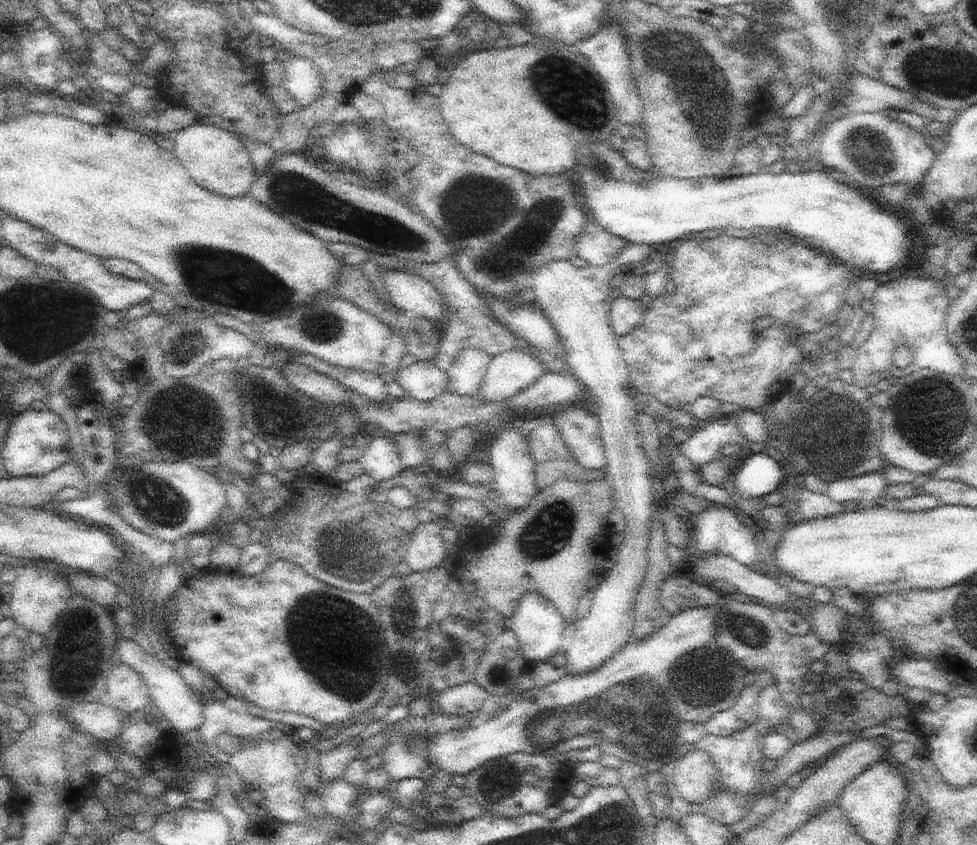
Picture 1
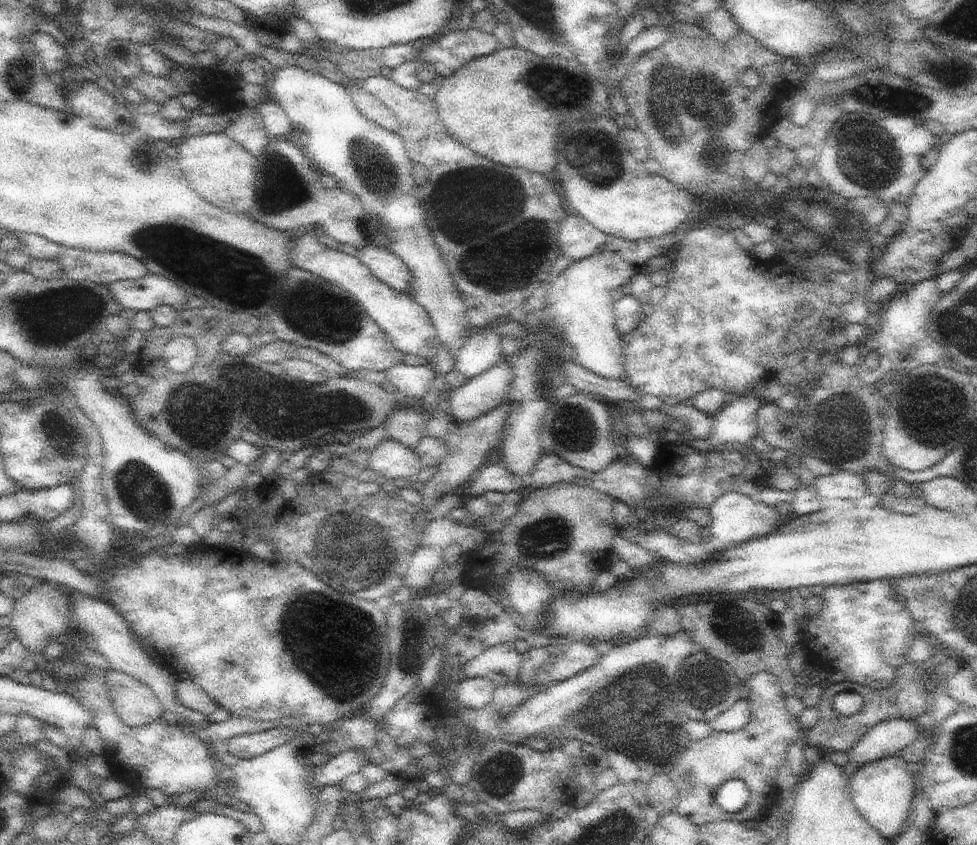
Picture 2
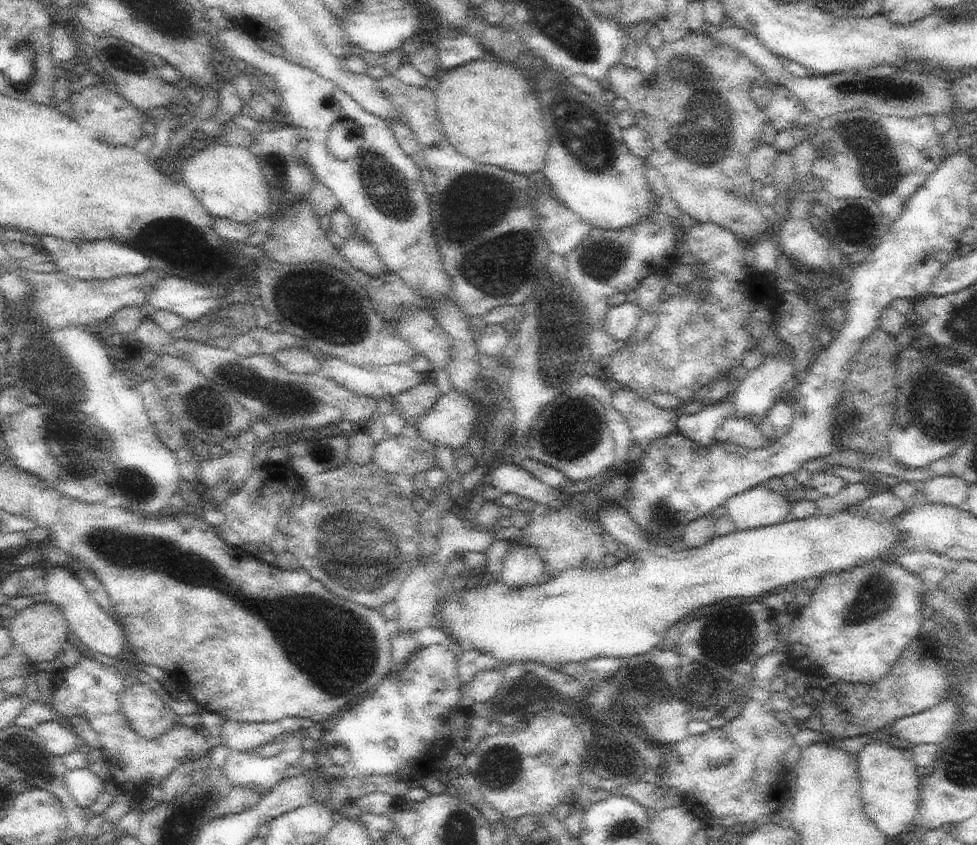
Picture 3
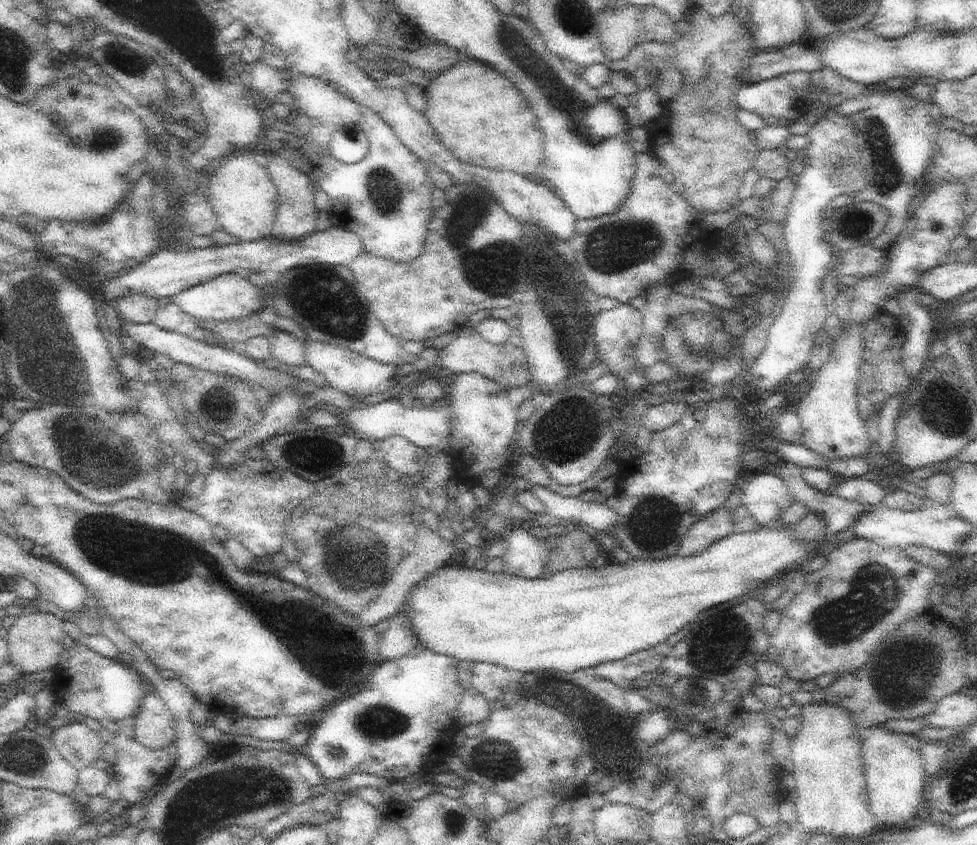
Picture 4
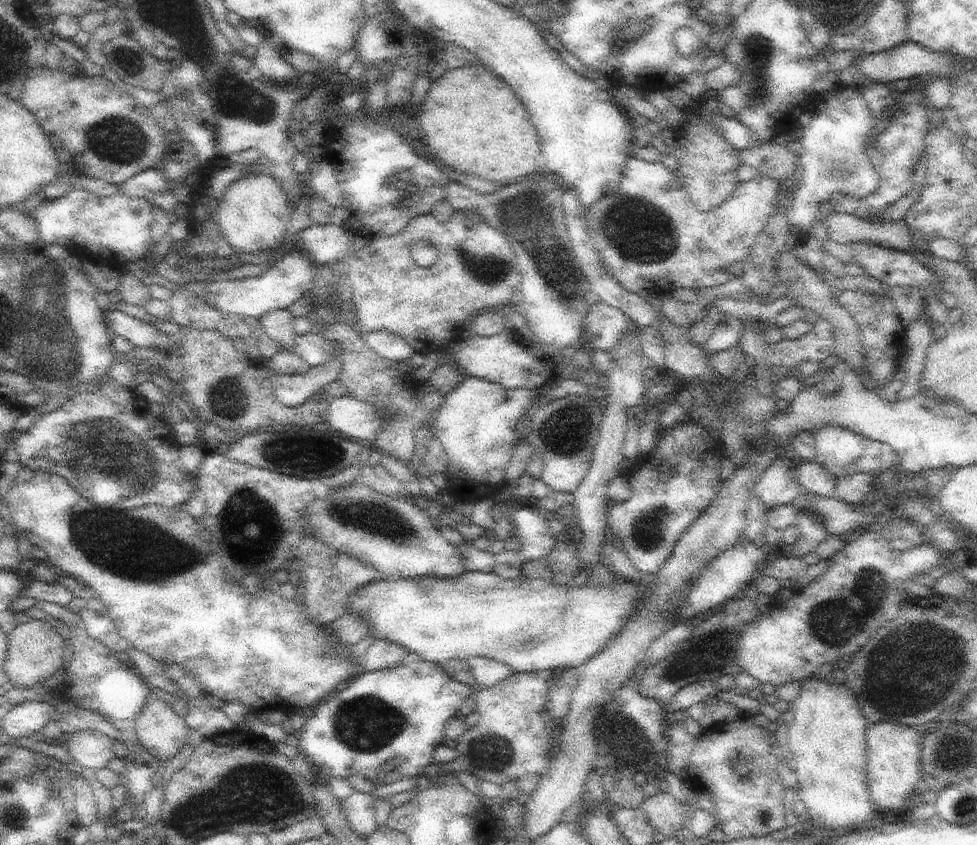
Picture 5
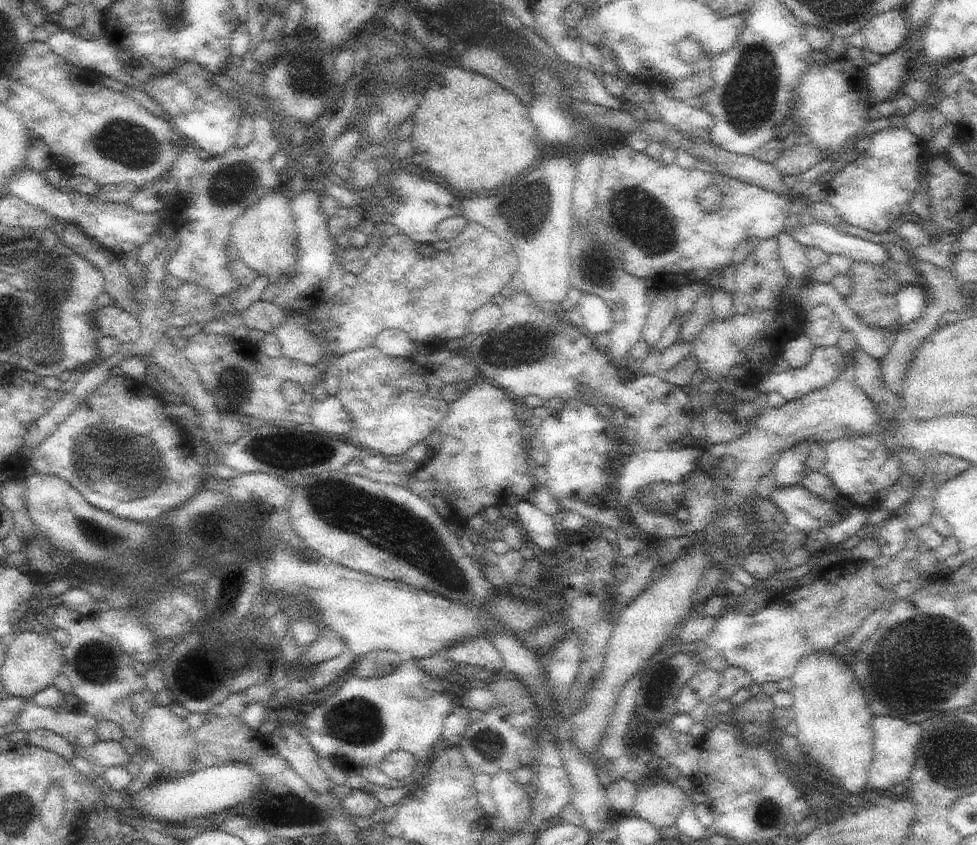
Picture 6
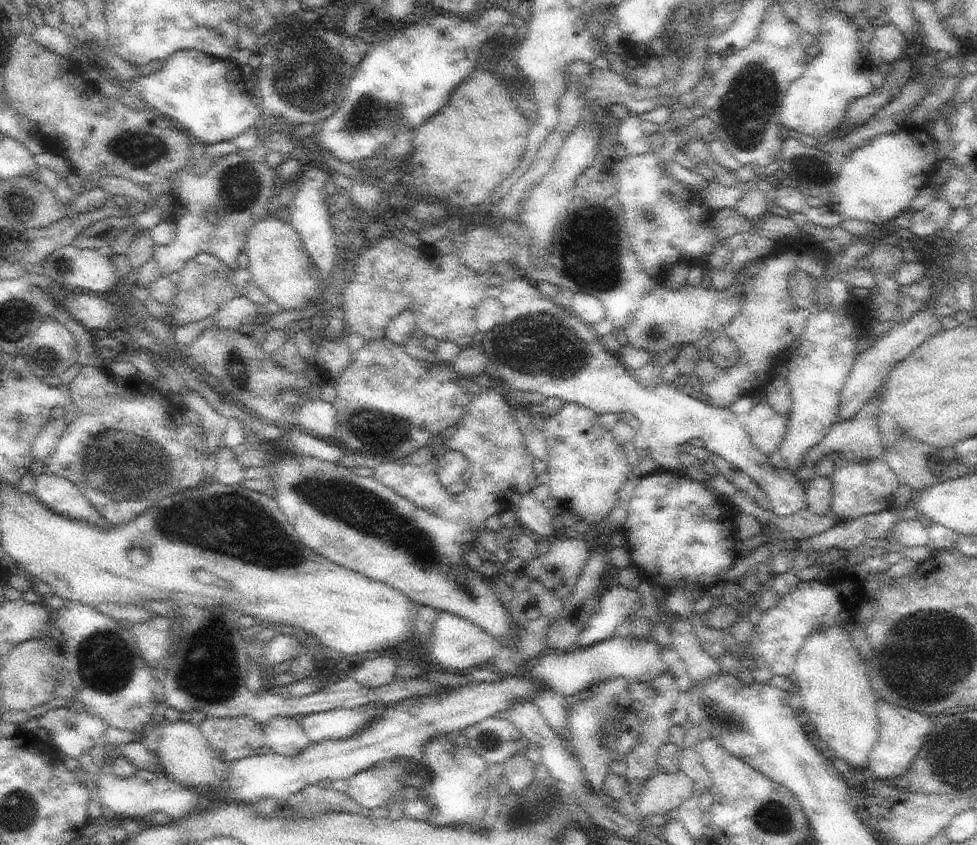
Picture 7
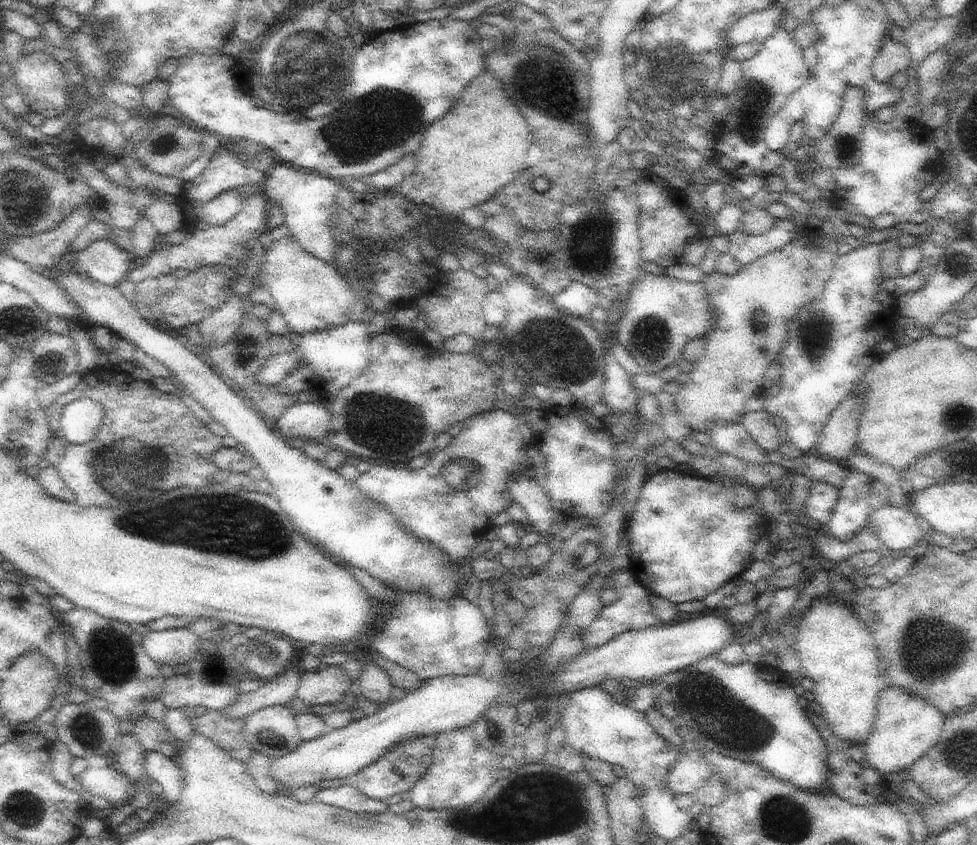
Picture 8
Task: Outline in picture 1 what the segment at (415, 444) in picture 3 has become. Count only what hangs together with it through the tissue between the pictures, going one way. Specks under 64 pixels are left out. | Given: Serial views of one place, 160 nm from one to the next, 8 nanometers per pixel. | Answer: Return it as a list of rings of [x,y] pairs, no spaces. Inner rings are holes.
[[[384,436],[373,438],[368,450],[359,461],[365,473],[377,482],[390,480],[405,469],[397,444]]]

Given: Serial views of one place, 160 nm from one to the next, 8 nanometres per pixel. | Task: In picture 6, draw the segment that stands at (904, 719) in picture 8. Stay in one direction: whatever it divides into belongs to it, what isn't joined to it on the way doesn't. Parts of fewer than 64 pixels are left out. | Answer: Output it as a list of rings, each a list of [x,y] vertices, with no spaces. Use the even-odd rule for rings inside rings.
[[[890,715],[875,716],[873,727],[875,730],[874,754],[868,780],[877,791],[888,791],[890,786],[908,780],[914,770],[916,752],[922,742],[922,728],[918,724],[910,724],[903,718]]]

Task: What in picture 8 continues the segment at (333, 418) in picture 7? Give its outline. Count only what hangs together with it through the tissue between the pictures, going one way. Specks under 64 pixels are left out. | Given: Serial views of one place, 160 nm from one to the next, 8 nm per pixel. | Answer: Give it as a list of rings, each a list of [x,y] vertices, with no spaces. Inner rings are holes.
[[[294,403],[279,418],[277,426],[282,437],[326,440],[331,425],[331,412],[316,403]]]

